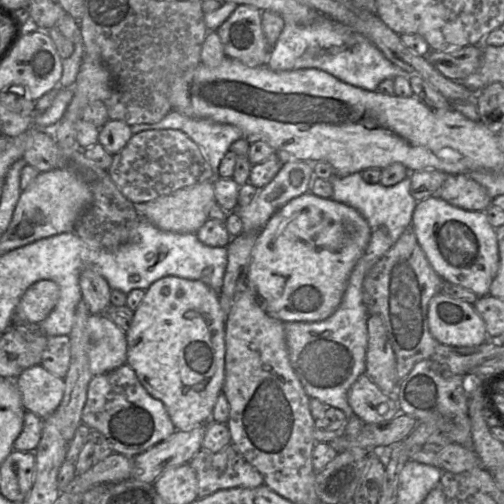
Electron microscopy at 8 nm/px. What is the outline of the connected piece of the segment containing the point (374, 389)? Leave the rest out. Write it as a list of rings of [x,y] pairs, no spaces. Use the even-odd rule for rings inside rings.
[[[367,373],[360,375],[350,387],[348,403],[365,424],[390,420],[400,412],[395,397],[385,394]]]

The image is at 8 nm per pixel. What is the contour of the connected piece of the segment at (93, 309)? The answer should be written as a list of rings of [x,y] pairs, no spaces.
[[[93,267],[81,271],[79,286],[82,300],[91,315],[106,314],[110,306],[110,287],[105,278]]]

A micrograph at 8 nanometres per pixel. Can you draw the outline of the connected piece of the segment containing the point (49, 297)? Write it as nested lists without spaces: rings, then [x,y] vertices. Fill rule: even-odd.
[[[39,280],[25,291],[15,313],[25,322],[39,324],[55,308],[59,295],[60,288],[56,282]]]

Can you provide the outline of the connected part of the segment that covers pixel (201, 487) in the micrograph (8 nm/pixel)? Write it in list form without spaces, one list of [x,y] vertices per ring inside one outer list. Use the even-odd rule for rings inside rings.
[[[232,445],[217,453],[200,449],[188,464],[196,474],[198,498],[218,490],[264,484],[262,475]]]

